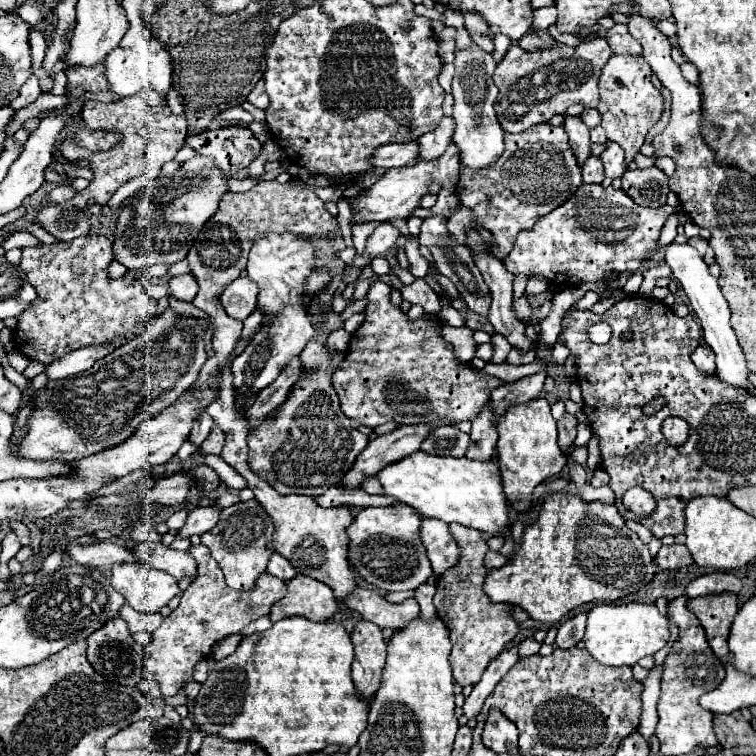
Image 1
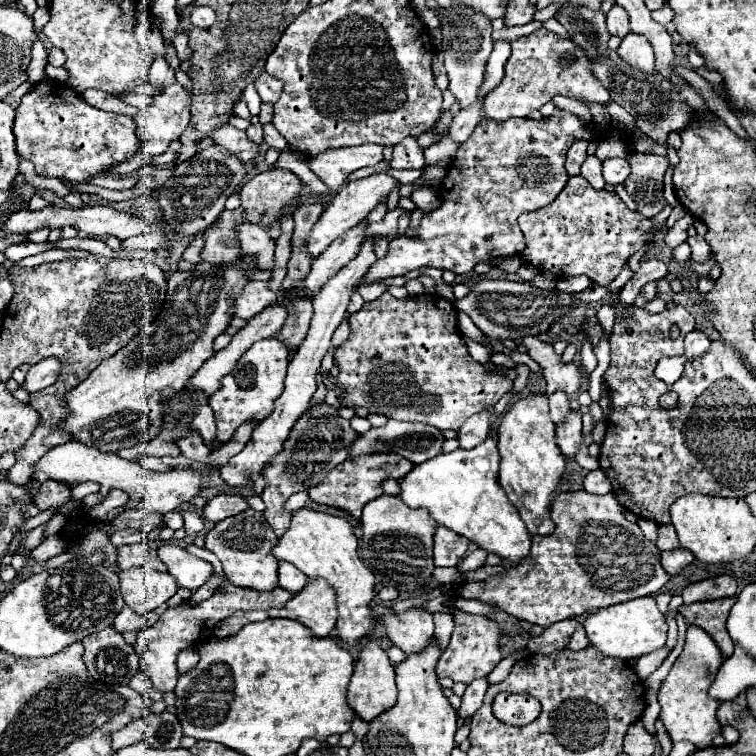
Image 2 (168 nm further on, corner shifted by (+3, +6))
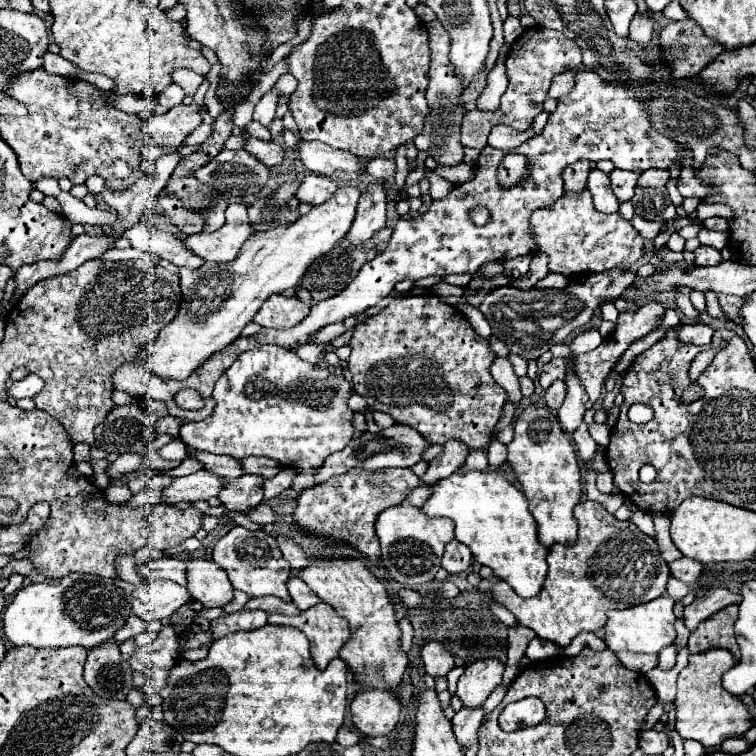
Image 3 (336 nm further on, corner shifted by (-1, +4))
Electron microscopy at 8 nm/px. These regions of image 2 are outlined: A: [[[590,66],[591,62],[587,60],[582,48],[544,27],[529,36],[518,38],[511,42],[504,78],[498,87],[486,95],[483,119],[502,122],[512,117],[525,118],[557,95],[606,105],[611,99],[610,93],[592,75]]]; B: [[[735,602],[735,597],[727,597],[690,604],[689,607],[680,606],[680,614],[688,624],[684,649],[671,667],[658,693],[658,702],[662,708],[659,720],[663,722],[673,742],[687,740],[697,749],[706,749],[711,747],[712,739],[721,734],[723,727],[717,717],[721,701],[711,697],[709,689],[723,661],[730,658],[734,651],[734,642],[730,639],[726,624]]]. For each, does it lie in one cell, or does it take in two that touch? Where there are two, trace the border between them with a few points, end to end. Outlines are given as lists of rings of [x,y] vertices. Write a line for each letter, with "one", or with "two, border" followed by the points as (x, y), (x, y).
A: one
B: two, border (688, 627), (696, 626), (705, 631), (725, 658)

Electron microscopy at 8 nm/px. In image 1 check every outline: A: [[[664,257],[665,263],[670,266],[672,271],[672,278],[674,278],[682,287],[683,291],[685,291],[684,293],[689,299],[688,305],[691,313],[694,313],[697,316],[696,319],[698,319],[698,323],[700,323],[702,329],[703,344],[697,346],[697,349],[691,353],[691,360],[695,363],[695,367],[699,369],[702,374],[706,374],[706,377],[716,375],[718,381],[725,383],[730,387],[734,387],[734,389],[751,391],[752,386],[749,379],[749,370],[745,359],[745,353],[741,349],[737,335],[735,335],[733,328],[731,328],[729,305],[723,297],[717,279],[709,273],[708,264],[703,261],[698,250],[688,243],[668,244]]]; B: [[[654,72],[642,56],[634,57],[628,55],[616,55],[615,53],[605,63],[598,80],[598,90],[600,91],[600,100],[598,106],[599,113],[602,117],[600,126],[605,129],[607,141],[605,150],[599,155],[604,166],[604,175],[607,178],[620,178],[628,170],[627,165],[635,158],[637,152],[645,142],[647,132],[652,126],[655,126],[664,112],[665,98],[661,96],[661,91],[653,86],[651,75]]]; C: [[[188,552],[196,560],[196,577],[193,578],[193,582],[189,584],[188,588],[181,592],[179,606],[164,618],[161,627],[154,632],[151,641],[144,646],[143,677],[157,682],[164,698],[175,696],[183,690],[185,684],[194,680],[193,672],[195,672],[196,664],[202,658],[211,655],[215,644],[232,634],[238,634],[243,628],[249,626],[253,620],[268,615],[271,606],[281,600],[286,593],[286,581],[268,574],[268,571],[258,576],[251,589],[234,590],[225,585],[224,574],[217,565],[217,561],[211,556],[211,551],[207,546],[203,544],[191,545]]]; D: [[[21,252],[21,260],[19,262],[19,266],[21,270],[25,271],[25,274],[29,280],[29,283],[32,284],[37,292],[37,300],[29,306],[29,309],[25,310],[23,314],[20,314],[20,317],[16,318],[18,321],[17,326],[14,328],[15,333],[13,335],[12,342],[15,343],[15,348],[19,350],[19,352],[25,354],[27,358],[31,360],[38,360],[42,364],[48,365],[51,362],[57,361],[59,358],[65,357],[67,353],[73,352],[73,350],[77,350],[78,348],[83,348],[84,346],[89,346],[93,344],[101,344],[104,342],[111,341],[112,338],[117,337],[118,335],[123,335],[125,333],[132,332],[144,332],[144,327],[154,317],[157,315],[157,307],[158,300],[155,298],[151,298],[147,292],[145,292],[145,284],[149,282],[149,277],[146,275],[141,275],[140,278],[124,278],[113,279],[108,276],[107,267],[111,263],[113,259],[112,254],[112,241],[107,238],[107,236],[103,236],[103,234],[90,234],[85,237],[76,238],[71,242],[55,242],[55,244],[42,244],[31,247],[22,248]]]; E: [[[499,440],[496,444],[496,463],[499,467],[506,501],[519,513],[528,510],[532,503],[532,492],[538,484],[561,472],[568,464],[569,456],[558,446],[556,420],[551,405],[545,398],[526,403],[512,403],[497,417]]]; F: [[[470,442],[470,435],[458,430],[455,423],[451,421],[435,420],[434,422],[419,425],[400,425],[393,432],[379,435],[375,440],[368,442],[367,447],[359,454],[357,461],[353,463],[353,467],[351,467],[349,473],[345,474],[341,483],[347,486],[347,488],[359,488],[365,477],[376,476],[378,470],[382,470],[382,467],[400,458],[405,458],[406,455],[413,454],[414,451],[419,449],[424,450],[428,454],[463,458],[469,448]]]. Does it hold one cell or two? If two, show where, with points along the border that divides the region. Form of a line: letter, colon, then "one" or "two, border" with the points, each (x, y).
A: two, border (703, 344), (714, 354), (715, 374)
B: two, border (609, 140), (614, 141), (622, 149), (626, 165)
C: one
D: one
E: one
F: two, border (454, 425), (441, 425), (434, 429), (420, 444), (421, 448)

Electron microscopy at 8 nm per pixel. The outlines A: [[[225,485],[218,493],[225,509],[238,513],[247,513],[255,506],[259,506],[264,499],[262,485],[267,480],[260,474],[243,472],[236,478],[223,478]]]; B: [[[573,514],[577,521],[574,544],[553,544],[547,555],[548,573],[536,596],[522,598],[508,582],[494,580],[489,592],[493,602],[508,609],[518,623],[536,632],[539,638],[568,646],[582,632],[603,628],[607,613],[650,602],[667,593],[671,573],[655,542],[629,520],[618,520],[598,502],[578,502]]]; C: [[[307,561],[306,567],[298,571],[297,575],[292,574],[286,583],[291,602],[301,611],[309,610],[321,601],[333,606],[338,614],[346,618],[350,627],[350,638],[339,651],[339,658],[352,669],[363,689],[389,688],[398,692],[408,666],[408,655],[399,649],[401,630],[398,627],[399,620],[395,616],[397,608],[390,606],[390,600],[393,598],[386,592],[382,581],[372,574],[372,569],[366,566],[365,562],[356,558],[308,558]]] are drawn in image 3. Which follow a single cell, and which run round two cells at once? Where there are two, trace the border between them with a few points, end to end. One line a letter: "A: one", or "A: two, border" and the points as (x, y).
A: one
B: one
C: two, border (296, 576), (309, 587), (320, 601)

